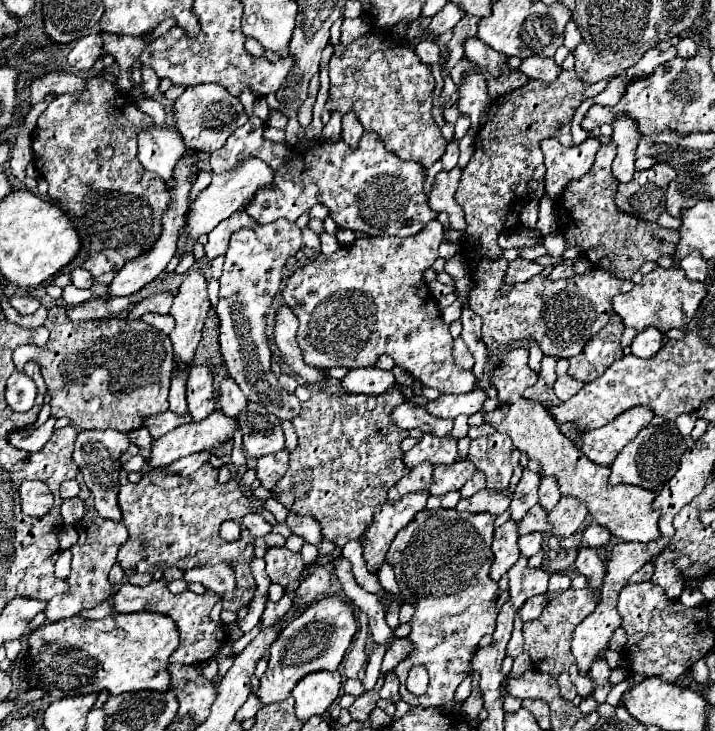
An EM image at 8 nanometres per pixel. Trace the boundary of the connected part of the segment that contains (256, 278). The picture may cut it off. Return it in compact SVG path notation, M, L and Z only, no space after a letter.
M276 220L232 234L220 280L220 298L216 304L222 330L220 350L230 378L240 386L250 402L264 404L274 416L282 420L294 420L300 414L300 402L294 394L282 390L278 386L278 378L270 372L272 358L264 336L264 316L272 304L272 298L280 290L282 266L286 264L286 258L294 256L300 246L300 228L296 222L288 220Z

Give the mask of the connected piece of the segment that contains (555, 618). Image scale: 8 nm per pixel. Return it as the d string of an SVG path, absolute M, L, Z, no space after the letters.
M584 588L584 590L566 590L560 596L548 600L546 608L542 610L542 614L532 620L532 622L524 622L524 652L528 652L532 666L542 672L548 674L552 678L558 678L558 674L566 672L572 664L572 652L570 652L570 640L572 640L572 630L596 608L598 600L596 600L596 590Z

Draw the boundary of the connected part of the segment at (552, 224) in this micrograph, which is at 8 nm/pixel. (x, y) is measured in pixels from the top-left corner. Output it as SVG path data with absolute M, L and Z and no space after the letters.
M544 194L540 204L538 204L538 224L536 224L536 230L542 236L548 236L548 234L556 232L556 204L554 204L554 200L548 194Z

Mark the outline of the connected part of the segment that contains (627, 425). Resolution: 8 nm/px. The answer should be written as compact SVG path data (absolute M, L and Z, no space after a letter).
M630 408L624 414L616 416L602 428L588 430L584 434L582 452L600 466L610 466L616 454L652 420L652 412L648 408Z

